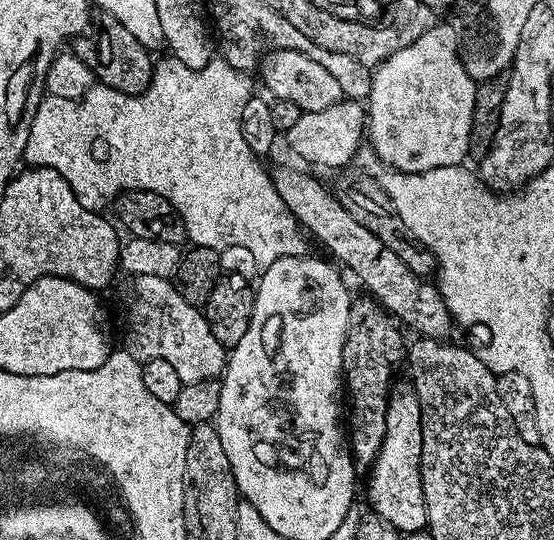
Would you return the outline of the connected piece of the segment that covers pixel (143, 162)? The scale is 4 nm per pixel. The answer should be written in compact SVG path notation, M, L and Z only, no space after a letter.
M166 55L163 57L162 62L159 60L155 64L154 77L145 93L121 93L115 89L109 89L107 85L98 83L95 84L93 89L87 91L85 98L81 101L60 99L49 95L43 96L36 115L32 119L32 127L28 131L25 160L30 160L27 162L31 166L43 165L62 175L68 183L68 187L72 187L76 199L80 199L80 203L85 209L102 211L105 210L104 207L109 201L111 204L118 194L125 190L147 189L148 191L156 191L156 195L164 195L164 199L168 199L176 207L186 205L186 213L184 209L186 236L194 245L203 245L219 251L224 247L236 247L237 245L248 247L248 251L252 251L252 259L256 259L256 263L260 267L276 263L276 259L307 256L307 234L295 217L290 214L288 207L284 207L284 199L280 199L280 195L274 192L273 176L268 172L268 169L266 173L265 167L261 165L263 162L260 157L252 151L252 148L248 147L248 143L244 141L244 135L241 134L241 115L244 105L248 103L252 96L250 81L246 78L249 76L245 72L234 69L221 59L211 59L204 68L193 69L192 67L184 67L184 63L180 63L172 56Z

